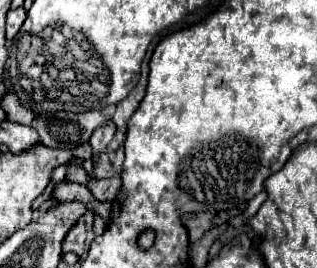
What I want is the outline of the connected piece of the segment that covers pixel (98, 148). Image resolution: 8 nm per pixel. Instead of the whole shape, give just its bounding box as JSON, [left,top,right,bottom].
[89,121,115,155]

